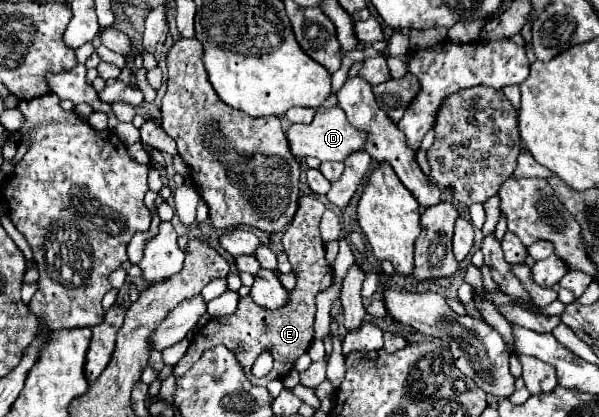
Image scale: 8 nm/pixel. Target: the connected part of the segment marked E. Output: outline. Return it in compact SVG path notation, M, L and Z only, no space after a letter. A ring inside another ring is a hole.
M302 195L298 199L296 217L290 221L290 225L284 231L284 237L282 237L284 251L286 251L286 255L292 263L292 269L296 273L296 279L298 279L298 287L294 291L290 291L288 305L278 309L278 311L266 311L266 309L258 307L250 299L250 295L240 297L238 309L232 315L214 317L200 331L196 331L186 355L174 367L174 375L184 375L198 361L198 357L204 351L208 351L210 347L216 347L216 345L226 345L236 355L236 359L242 363L246 377L254 385L266 387L270 381L282 379L284 375L290 373L290 369L294 367L294 361L302 353L308 351L308 347L314 339L312 323L314 323L314 313L316 313L316 295L320 291L328 289L332 285L332 279L334 279L334 271L328 265L328 261L324 259L324 241L322 241L320 229L318 229L324 211L326 211L326 205L322 201L318 201L314 195ZM264 347L268 347L274 355L274 369L264 379L256 379L250 373L250 369L252 369L256 357L264 351Z

